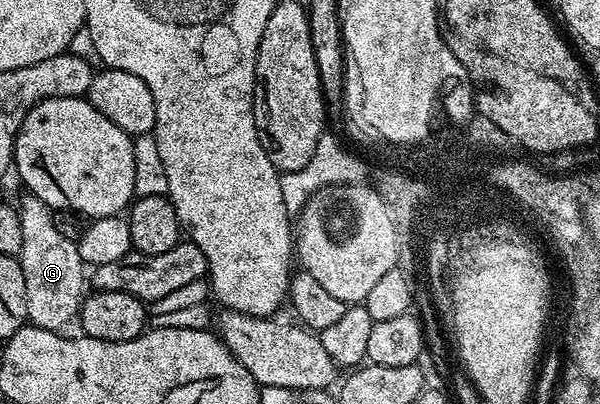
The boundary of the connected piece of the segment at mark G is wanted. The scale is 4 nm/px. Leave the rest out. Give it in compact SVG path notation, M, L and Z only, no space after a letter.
M27 193L24 196L24 199L17 203L21 217L21 253L17 258L25 273L27 318L36 327L62 332L67 329L63 327L76 322L79 308L83 305L85 264L78 242L72 236L57 230L53 209L36 195Z

